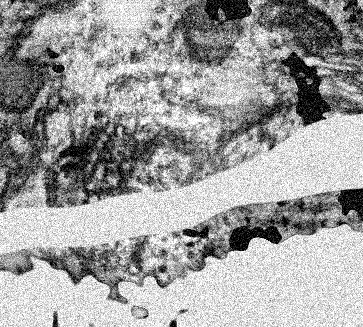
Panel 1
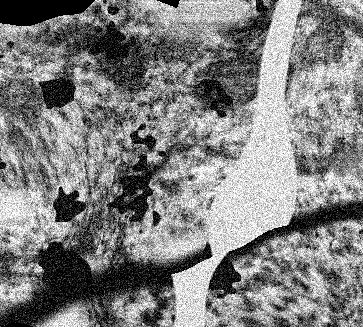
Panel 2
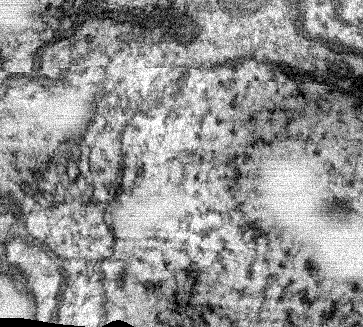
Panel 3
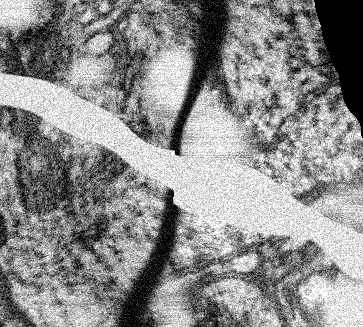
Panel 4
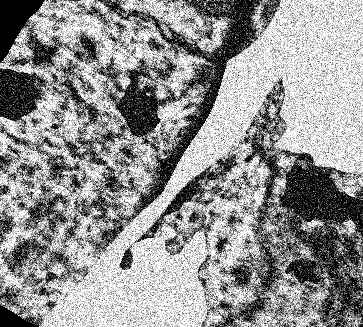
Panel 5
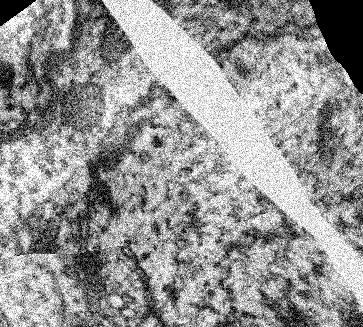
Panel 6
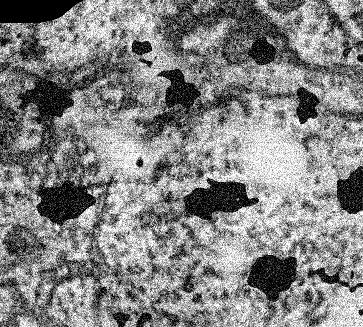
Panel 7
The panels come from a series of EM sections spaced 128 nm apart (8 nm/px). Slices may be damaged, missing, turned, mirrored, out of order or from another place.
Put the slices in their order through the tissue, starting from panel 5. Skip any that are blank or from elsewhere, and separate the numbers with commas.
5, 7, 3, 6, 2, 1, 4

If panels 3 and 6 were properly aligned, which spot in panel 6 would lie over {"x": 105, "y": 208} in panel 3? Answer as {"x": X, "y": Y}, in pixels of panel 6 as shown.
{"x": 144, "y": 312}

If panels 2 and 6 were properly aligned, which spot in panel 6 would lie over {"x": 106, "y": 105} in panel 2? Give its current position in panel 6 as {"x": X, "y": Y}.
{"x": 21, "y": 152}

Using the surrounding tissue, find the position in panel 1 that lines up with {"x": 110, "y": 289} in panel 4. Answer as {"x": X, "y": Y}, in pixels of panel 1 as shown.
{"x": 99, "y": 41}

